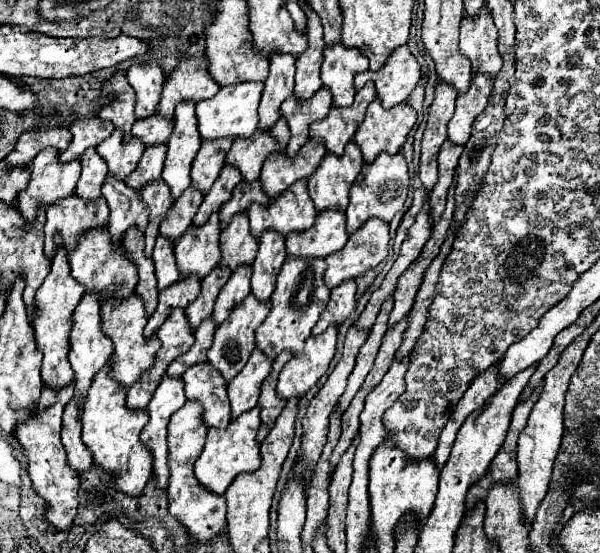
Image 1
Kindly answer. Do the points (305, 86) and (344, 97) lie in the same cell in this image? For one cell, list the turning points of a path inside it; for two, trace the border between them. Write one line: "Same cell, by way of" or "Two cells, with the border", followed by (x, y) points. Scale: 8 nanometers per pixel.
Two cells, with the border (323, 86), (320, 69), (321, 64), (324, 60), (323, 52), (325, 46)

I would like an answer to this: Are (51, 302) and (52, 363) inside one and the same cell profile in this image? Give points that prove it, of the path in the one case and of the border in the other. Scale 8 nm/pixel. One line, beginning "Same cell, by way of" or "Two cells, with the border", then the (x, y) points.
Same cell, by way of (59, 333)

